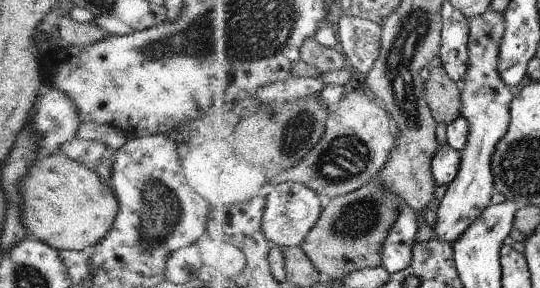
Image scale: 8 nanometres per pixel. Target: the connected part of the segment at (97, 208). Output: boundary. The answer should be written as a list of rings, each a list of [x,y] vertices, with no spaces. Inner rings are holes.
[[[55,152],[35,161],[31,176],[23,180],[23,222],[29,228],[28,236],[51,245],[57,250],[85,251],[90,250],[113,226],[119,205],[111,185],[103,184],[95,173],[95,167],[75,162],[65,154]]]

